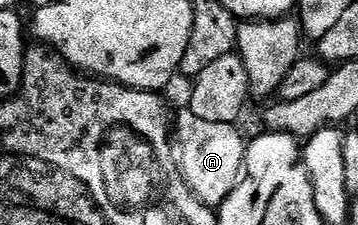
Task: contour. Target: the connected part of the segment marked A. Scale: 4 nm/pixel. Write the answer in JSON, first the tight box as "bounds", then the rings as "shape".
{"bounds":[175,112,247,208],"shape":[[[182,112],[175,118],[175,154],[181,175],[194,198],[203,205],[219,208],[227,196],[237,187],[245,165],[247,138],[237,131],[232,122],[211,124],[209,120],[199,120],[193,114]]]}

